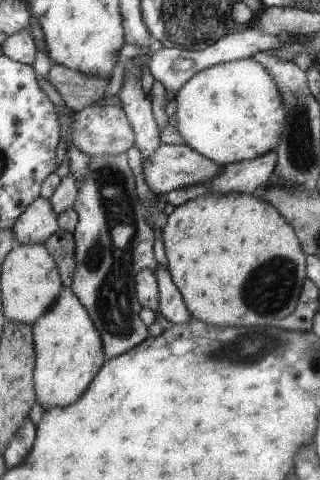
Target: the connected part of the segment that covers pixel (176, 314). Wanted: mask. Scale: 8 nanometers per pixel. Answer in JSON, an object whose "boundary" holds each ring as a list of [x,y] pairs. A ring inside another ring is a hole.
{"boundary":[[[158,263],[157,269],[153,269],[157,277],[157,285],[160,291],[158,316],[162,316],[171,325],[183,325],[192,320],[191,314],[185,305],[183,296],[169,273],[169,269]]]}

